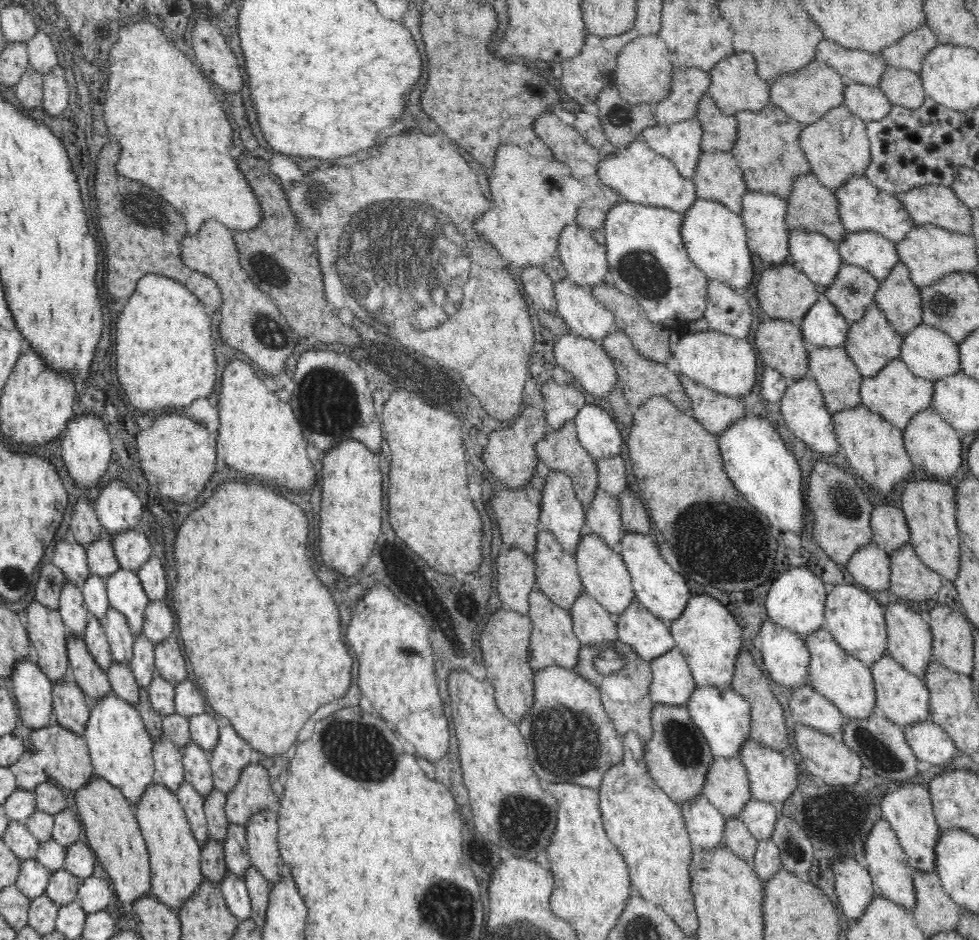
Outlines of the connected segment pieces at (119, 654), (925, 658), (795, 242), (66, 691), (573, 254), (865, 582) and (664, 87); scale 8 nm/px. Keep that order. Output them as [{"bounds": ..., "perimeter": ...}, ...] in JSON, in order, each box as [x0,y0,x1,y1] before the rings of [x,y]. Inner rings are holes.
[{"bounds":[103,605,135,665],"perimeter":[[[112,605],[108,607],[103,628],[106,633],[111,653],[114,660],[128,665],[132,660],[135,635],[130,629],[130,623],[124,614],[114,609]]]},{"bounds":[883,601,933,679],"perimeter":[[[901,601],[896,603],[889,602],[883,605],[884,620],[886,623],[886,632],[888,646],[886,648],[896,662],[899,662],[908,672],[914,676],[924,679],[924,674],[928,665],[933,660],[932,642],[933,635],[926,618],[916,613],[910,607],[906,607]]]},{"bounds":[788,229,843,289],"perimeter":[[[790,229],[788,261],[802,271],[819,289],[828,287],[836,278],[843,260],[837,243],[810,229]]]},{"bounds":[53,683,90,735],"perimeter":[[[76,683],[53,684],[53,719],[61,727],[82,735],[90,716],[90,703]]]},{"bounds":[556,224,608,287],"perimeter":[[[568,224],[560,232],[556,244],[561,264],[568,277],[581,287],[602,283],[608,272],[608,257],[604,245],[592,237],[591,231]]]},{"bounds":[845,542,890,594],"perimeter":[[[874,542],[858,548],[845,568],[858,586],[872,594],[890,587],[889,555]]]},{"bounds":[613,35,674,106],"perimeter":[[[658,35],[638,36],[625,44],[616,56],[616,76],[613,84],[619,95],[630,104],[644,103],[654,106],[668,95],[673,70],[674,65],[666,43]]]}]

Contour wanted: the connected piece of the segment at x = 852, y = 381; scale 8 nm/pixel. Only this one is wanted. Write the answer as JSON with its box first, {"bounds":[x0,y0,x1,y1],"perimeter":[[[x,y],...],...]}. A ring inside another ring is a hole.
{"bounds":[807,346,864,413],"perimeter":[[[807,346],[807,352],[811,378],[818,384],[831,413],[861,404],[860,386],[864,377],[843,347]]]}

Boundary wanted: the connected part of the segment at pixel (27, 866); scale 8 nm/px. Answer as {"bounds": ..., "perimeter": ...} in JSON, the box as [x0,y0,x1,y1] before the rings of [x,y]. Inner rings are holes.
{"bounds":[15,859,51,899],"perimeter":[[[36,859],[21,861],[20,873],[15,885],[28,899],[45,894],[51,873]]]}

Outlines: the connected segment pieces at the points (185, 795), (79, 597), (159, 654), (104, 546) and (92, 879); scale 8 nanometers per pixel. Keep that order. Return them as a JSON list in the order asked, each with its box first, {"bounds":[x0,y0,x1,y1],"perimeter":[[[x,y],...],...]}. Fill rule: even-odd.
[{"bounds":[176,779,209,848],"perimeter":[[[186,779],[181,782],[176,793],[180,804],[184,807],[184,812],[186,813],[197,844],[201,848],[204,848],[209,836],[207,818],[203,809],[205,798]]]},{"bounds":[58,580,89,640],"perimeter":[[[67,580],[62,587],[59,598],[58,611],[67,633],[72,635],[74,640],[84,638],[83,632],[87,627],[89,617],[81,589],[78,585]]]},{"bounds":[155,634,187,687],"perimeter":[[[175,634],[162,644],[155,645],[155,668],[157,674],[174,687],[187,678],[186,660],[182,656]]]},{"bounds":[86,530,119,580],"perimeter":[[[103,530],[98,538],[86,548],[90,573],[98,575],[104,580],[119,569],[114,545],[112,545],[113,539],[114,536],[108,535],[108,531]]]},{"bounds":[75,875,114,914],"perimeter":[[[90,875],[80,880],[80,883],[75,902],[86,914],[105,910],[114,898],[114,892],[105,879]]]}]

